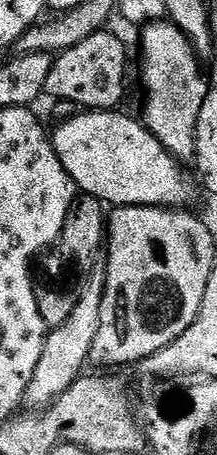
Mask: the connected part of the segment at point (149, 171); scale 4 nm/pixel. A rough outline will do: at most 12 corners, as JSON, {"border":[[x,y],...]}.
{"border":[[84,110],[52,145],[105,206],[188,206],[197,185],[139,119]]}

